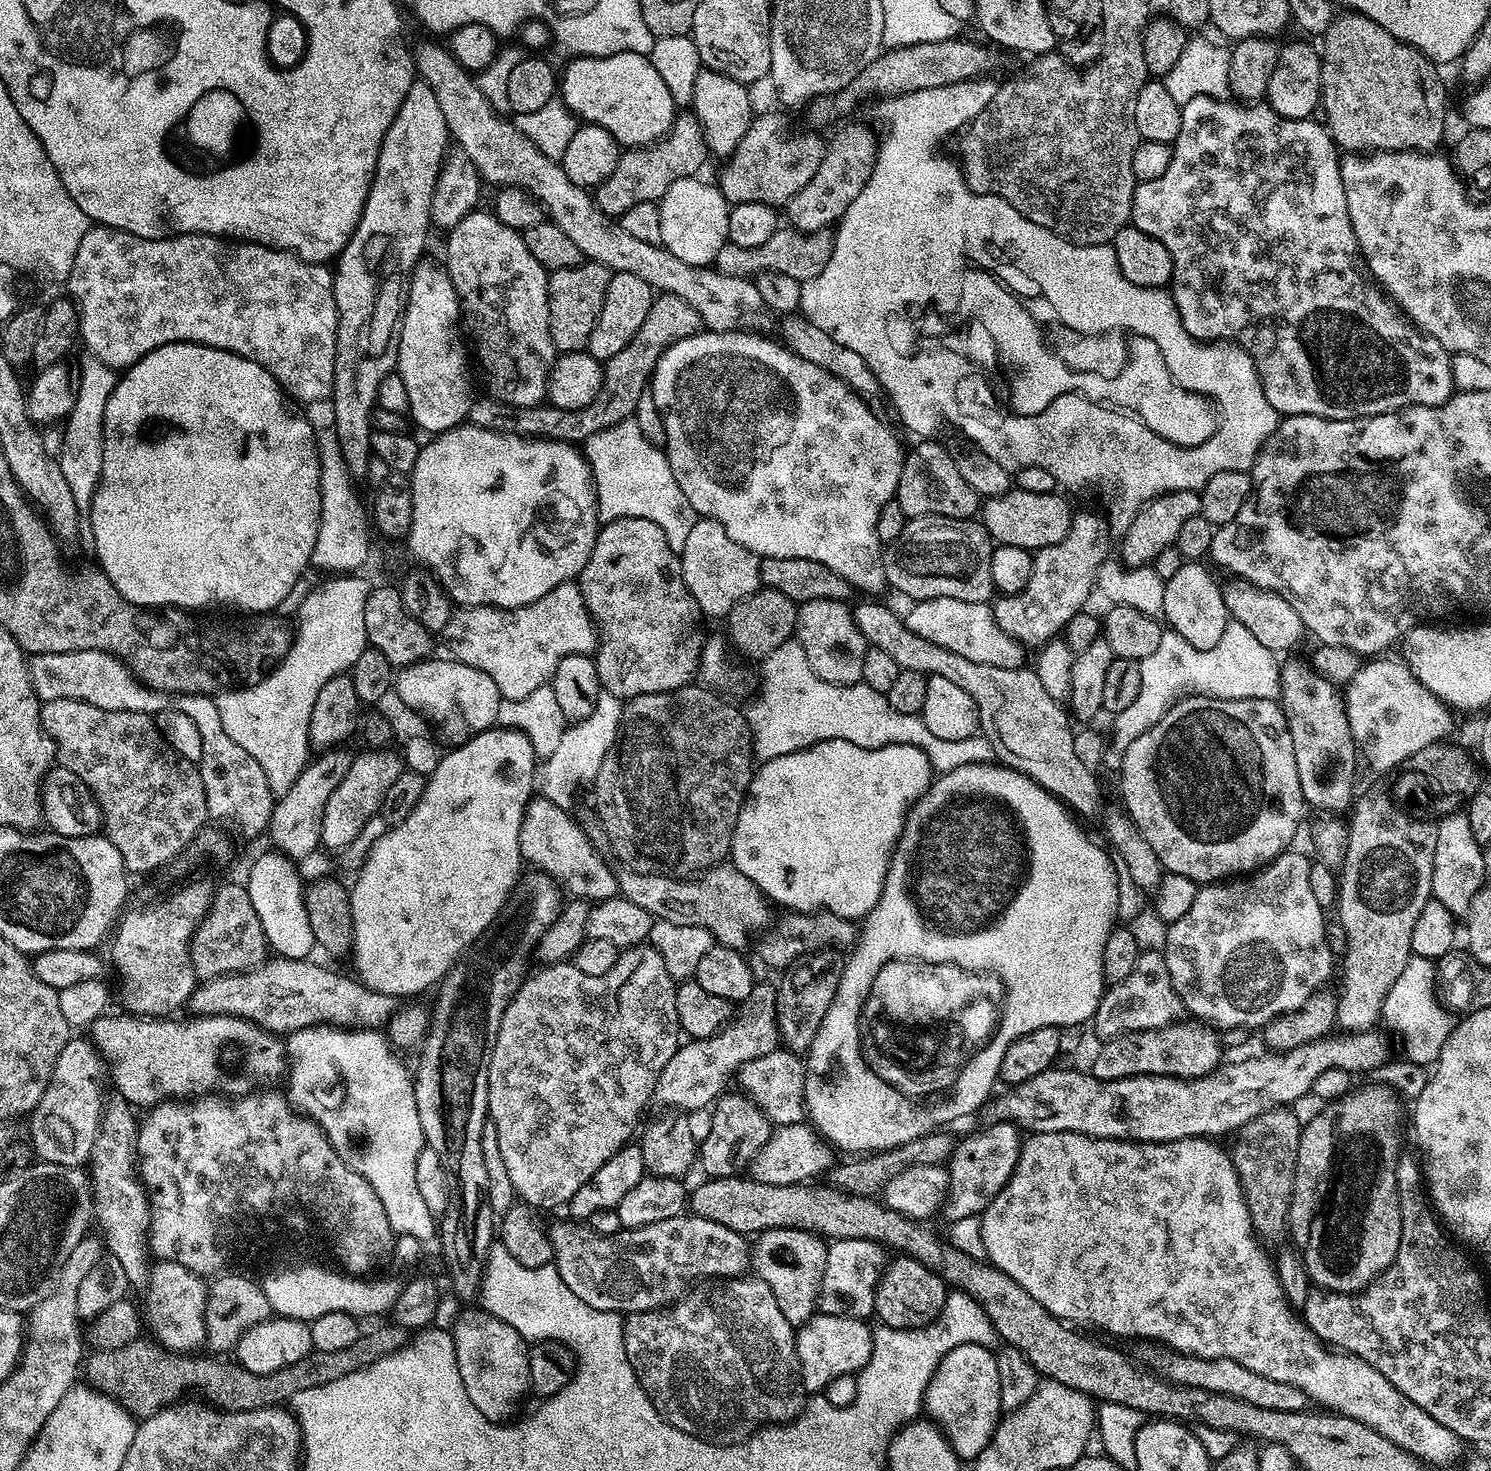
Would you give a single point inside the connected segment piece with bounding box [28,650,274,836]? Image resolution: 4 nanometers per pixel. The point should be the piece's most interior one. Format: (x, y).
(237, 789)

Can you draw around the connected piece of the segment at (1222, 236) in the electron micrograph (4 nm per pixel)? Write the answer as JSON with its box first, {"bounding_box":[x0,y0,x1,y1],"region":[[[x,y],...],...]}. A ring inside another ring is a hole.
{"bounding_box":[1130,96,1454,420],"region":[[[1213,96],[1190,98],[1190,102],[1181,107],[1180,113],[1182,126],[1178,130],[1178,138],[1172,144],[1170,166],[1166,166],[1162,178],[1137,183],[1130,224],[1144,234],[1150,234],[1150,238],[1158,238],[1158,242],[1170,250],[1170,291],[1178,306],[1182,326],[1186,326],[1186,334],[1201,342],[1235,342],[1248,351],[1258,370],[1266,402],[1270,402],[1270,406],[1274,406],[1281,417],[1317,416],[1327,420],[1362,420],[1387,412],[1398,412],[1402,408],[1446,403],[1454,395],[1452,356],[1437,340],[1424,335],[1415,324],[1405,319],[1387,295],[1369,283],[1365,273],[1358,264],[1356,269],[1352,261],[1352,255],[1355,257],[1358,252],[1356,235],[1346,206],[1346,190],[1342,186],[1341,157],[1327,127],[1323,123],[1315,124],[1312,118],[1284,118],[1266,102],[1237,102],[1232,98],[1219,100]]]}

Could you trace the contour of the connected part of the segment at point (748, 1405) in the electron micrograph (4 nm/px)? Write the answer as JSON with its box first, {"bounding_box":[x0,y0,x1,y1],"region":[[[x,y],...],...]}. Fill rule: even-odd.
{"bounding_box":[624,1274,806,1444],"region":[[[741,1274],[717,1279],[715,1282],[700,1282],[684,1293],[675,1304],[666,1308],[655,1308],[652,1312],[633,1312],[624,1322],[624,1345],[626,1358],[642,1386],[642,1390],[650,1398],[650,1402],[658,1410],[658,1414],[670,1426],[682,1430],[691,1436],[709,1440],[711,1444],[741,1444],[758,1428],[769,1424],[787,1424],[796,1419],[806,1407],[806,1393],[803,1386],[798,1354],[795,1352],[796,1333],[794,1326],[782,1318],[782,1310],[778,1310],[778,1302],[774,1302],[774,1294],[766,1282],[762,1282],[754,1274]]]}

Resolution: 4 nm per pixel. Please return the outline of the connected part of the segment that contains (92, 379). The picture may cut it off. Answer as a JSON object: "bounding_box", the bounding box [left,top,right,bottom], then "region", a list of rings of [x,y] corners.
{"bounding_box":[58,358,117,514],"region":[[[88,358],[88,361],[81,366],[80,372],[78,368],[76,401],[62,424],[58,459],[62,466],[62,474],[70,486],[70,494],[74,494],[74,506],[78,506],[81,514],[91,513],[92,499],[96,488],[100,485],[106,402],[110,402],[110,394],[114,394],[117,379],[117,369],[106,366],[101,360]]]}

